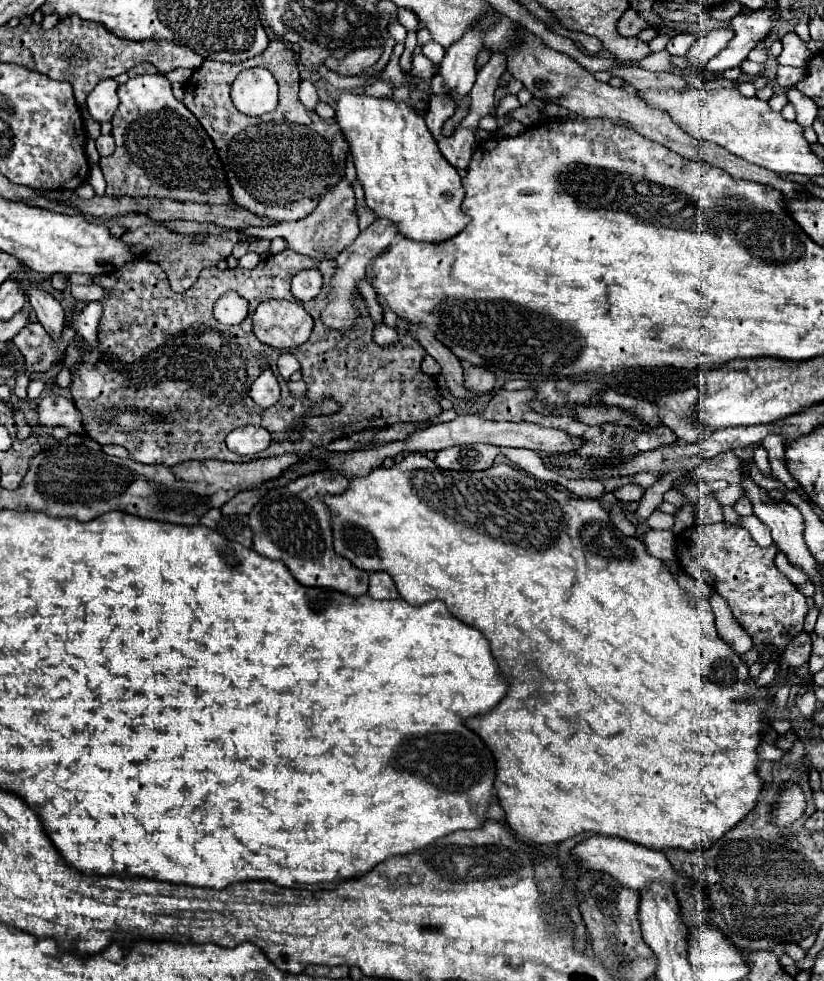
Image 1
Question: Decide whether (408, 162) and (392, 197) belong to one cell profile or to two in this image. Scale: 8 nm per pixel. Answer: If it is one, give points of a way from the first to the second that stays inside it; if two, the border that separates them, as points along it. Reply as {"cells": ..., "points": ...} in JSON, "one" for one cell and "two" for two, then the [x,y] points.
{"cells":"one","points":[[412,186]]}

